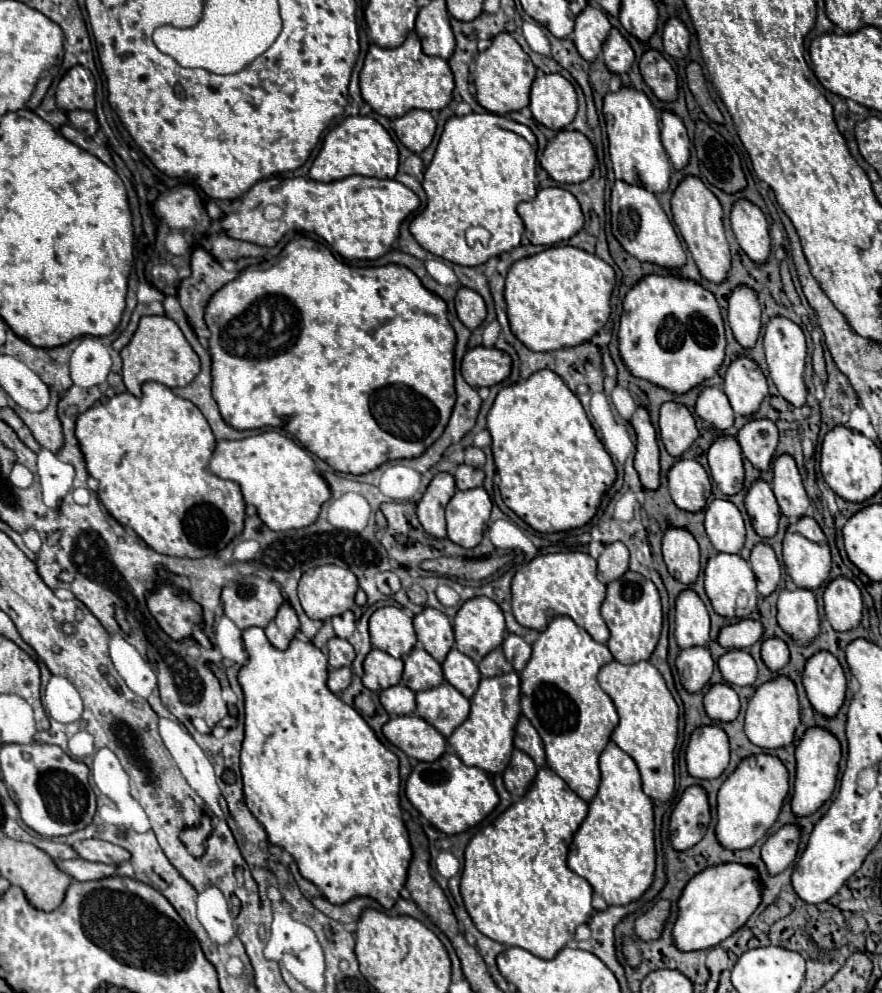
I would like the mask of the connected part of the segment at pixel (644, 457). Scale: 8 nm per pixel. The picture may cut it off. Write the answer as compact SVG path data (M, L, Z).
M638 408L630 420L636 432L636 456L634 468L640 476L640 482L646 490L658 490L660 486L660 466L658 466L658 444L656 444L656 430L650 424L648 412Z

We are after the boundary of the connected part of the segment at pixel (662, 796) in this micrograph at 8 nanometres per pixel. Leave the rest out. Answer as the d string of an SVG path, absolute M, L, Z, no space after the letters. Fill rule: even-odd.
M608 662L598 672L602 690L612 698L620 716L618 726L612 730L612 740L634 758L642 774L642 788L654 802L666 802L674 794L674 746L678 736L678 706L666 688L662 674L650 662L620 664Z

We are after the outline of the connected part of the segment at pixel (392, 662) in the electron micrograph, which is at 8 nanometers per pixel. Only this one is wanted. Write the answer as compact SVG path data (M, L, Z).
M372 648L364 660L364 676L362 682L368 690L380 692L384 688L396 686L402 678L402 660L392 658L388 652Z

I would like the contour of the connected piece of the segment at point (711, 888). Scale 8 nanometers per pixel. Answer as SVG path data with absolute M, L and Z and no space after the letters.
M720 864L706 868L694 876L682 890L678 898L678 916L672 928L672 942L680 952L706 950L730 934L734 934L760 904L762 886L758 884L758 874L754 868L744 864Z

